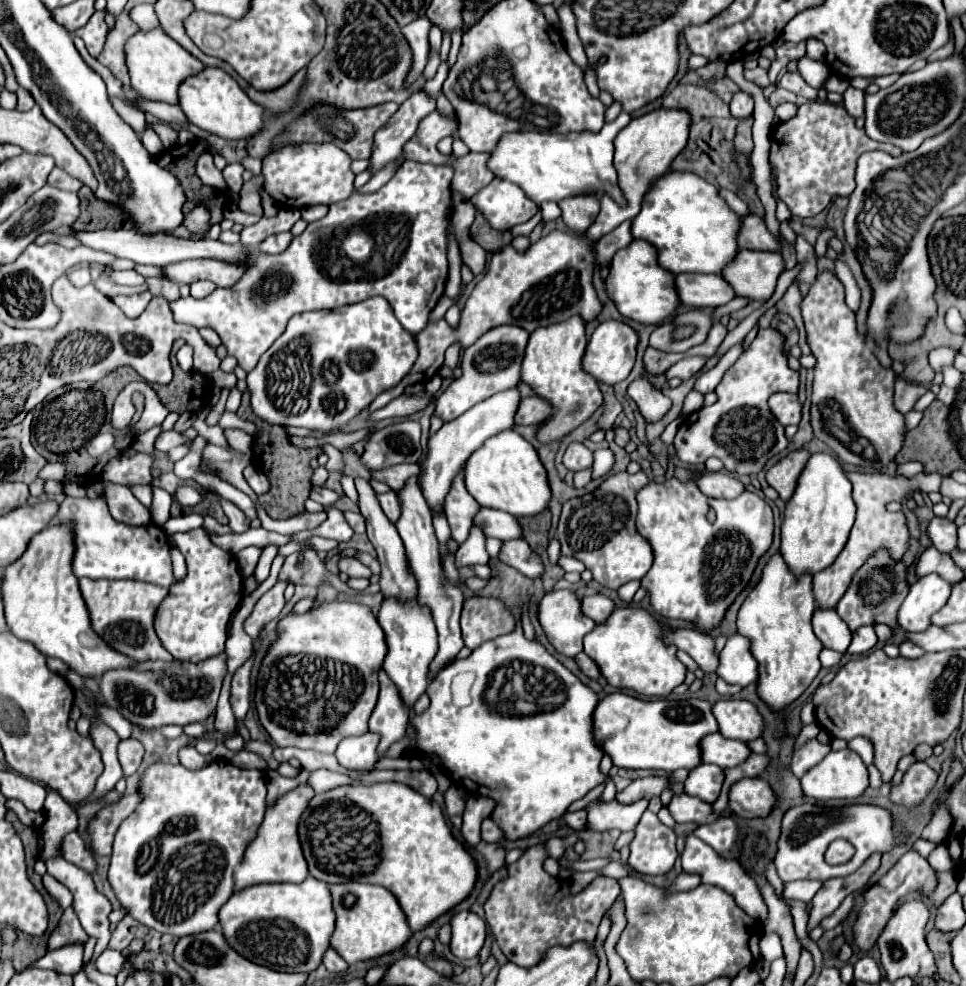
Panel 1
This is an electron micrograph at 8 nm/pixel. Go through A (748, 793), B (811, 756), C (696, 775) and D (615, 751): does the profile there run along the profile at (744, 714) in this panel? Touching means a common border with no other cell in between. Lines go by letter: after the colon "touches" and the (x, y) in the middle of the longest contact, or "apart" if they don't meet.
A: apart
B: apart
C: apart
D: touches (715, 718)

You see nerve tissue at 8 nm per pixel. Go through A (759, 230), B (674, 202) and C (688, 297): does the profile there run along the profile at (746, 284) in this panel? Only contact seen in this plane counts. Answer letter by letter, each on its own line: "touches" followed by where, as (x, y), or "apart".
A: touches (759, 250)
B: touches (730, 260)
C: touches (728, 283)

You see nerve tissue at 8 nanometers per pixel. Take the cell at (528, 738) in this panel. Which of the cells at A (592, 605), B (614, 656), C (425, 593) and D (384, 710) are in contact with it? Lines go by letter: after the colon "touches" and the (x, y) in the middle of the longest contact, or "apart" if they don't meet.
A: apart
B: apart
C: touches (442, 668)
D: touches (380, 740)

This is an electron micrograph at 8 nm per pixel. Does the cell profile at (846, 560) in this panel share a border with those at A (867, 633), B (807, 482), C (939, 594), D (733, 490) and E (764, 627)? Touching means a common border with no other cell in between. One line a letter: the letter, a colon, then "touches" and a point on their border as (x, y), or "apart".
A: apart
B: touches (850, 528)
C: apart
D: apart
E: touches (812, 593)

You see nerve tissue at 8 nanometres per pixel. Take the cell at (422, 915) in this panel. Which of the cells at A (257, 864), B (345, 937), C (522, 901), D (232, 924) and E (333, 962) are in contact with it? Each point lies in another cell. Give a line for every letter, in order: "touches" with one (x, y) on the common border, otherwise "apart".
A: touches (303, 811)
B: touches (385, 888)
C: apart
D: touches (318, 879)
E: apart

